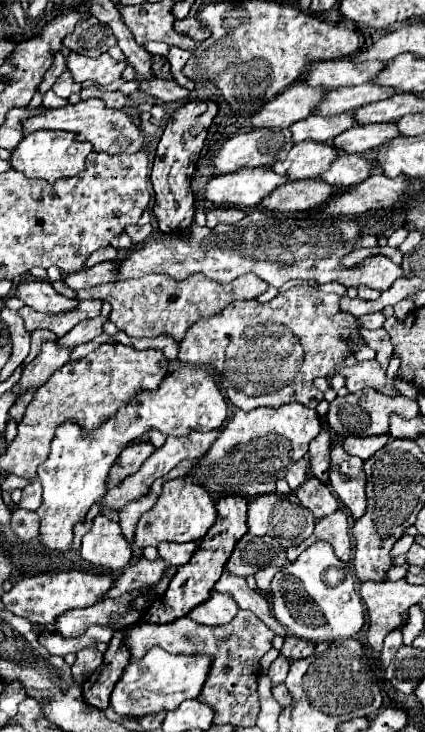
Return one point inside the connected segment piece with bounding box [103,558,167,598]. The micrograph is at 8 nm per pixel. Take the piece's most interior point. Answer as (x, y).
(144, 572)

